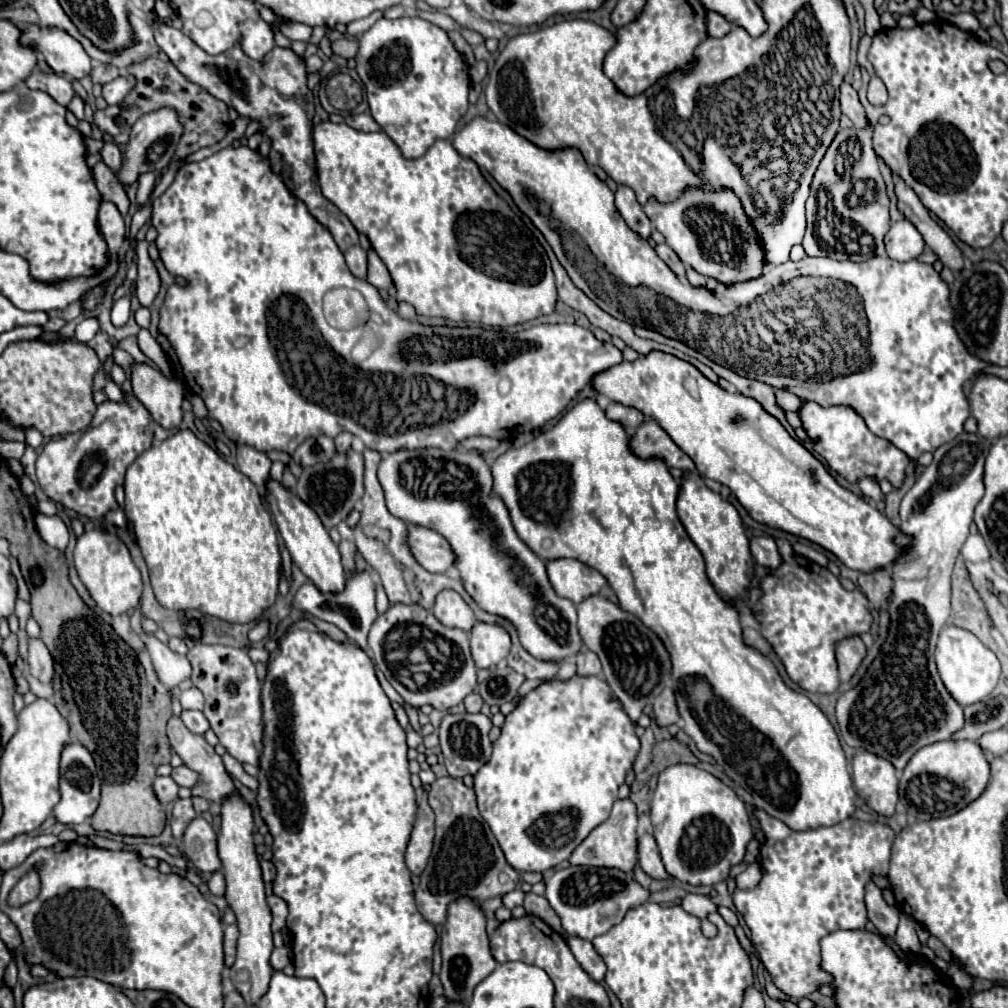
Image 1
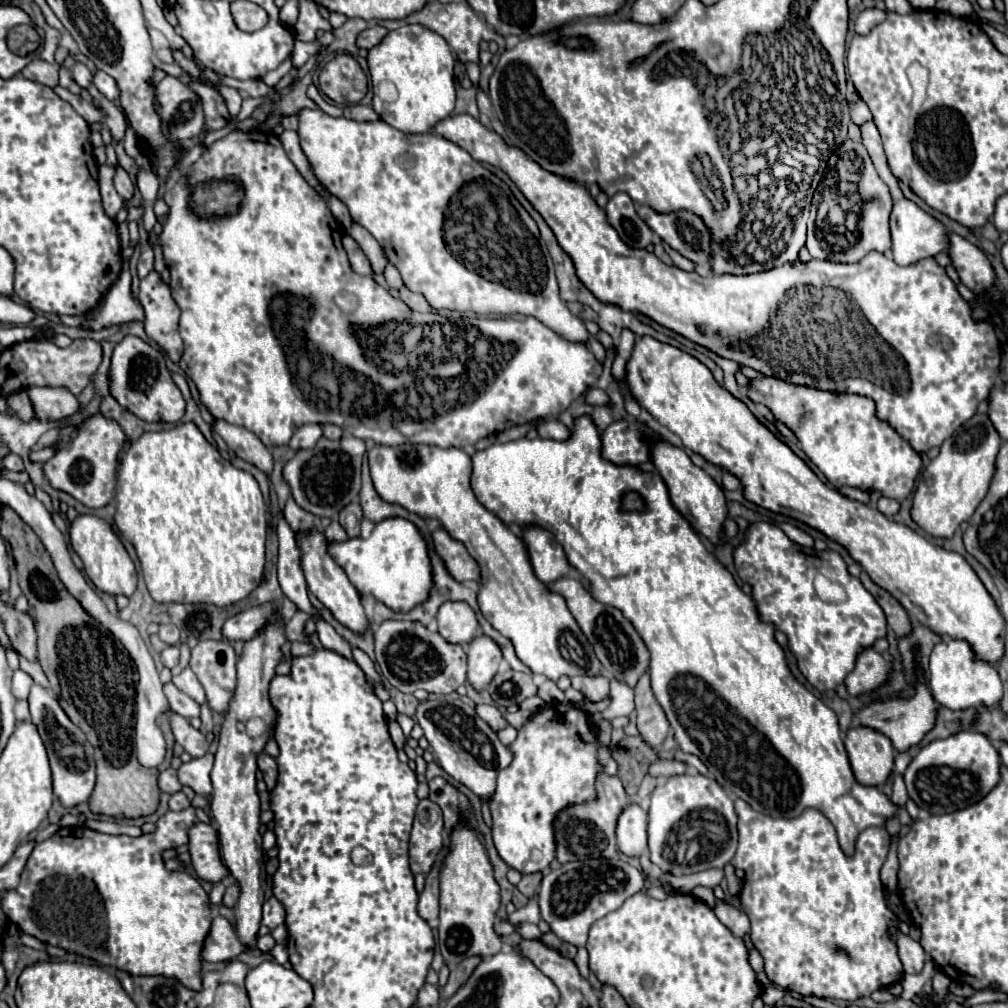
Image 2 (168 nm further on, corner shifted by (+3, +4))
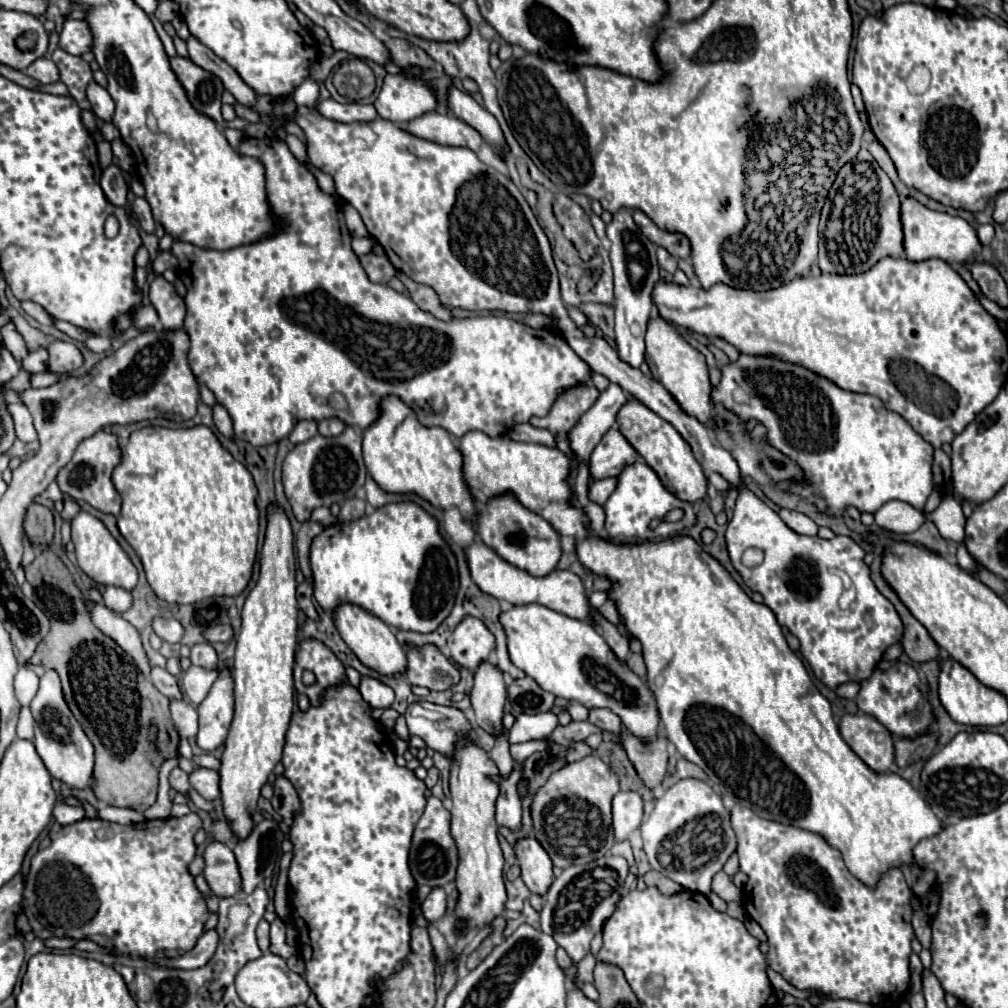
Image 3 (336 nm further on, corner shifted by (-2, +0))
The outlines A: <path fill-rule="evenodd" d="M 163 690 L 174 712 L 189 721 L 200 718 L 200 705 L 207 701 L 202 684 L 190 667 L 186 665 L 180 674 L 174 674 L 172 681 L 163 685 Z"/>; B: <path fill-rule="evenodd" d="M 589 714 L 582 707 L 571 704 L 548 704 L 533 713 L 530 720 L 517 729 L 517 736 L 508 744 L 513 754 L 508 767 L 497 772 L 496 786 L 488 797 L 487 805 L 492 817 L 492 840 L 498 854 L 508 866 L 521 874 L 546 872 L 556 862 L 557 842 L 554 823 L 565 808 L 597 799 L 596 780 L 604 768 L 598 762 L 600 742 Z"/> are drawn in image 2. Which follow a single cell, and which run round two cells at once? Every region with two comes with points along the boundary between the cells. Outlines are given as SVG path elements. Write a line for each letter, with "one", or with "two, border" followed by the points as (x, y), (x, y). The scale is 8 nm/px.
A: two, border (171, 682), (185, 693), (199, 705)
B: one

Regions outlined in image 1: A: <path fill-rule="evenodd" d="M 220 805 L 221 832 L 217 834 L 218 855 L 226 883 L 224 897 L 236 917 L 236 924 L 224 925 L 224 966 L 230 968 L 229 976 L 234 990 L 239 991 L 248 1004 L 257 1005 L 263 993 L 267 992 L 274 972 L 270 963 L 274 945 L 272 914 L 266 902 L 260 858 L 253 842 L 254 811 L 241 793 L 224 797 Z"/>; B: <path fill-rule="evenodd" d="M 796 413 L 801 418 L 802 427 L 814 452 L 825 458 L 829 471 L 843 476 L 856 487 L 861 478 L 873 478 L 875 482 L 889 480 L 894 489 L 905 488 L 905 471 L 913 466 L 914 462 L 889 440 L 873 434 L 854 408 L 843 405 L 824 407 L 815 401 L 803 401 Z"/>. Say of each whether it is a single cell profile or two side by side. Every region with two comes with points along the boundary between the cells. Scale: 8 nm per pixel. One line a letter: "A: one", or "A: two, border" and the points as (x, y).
A: two, border (236, 923), (239, 933), (235, 946), (235, 958), (230, 969)
B: one

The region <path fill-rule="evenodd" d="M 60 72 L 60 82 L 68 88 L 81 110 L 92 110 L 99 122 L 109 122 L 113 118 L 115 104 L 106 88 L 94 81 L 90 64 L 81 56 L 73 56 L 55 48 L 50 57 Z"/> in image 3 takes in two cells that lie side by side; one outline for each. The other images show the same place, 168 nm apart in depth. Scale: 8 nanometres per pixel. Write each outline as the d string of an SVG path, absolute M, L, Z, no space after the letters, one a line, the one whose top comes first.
M55 48L50 57L56 64L60 72L60 82L68 88L69 95L72 96L81 110L92 110L89 99L86 96L88 84L94 81L94 72L90 64L81 56L73 56L62 50Z
M95 81L88 84L86 96L91 104L91 109L99 122L109 122L113 118L115 104L106 88Z

